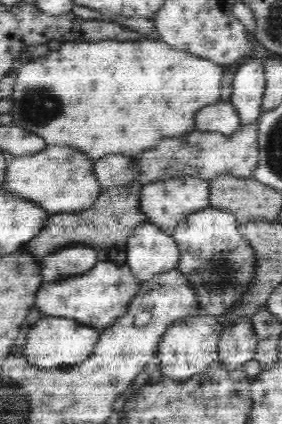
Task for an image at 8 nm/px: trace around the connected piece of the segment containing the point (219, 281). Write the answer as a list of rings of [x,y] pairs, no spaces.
[[[207,207],[189,214],[173,231],[172,235],[180,250],[180,259],[176,269],[185,277],[189,289],[195,296],[197,307],[201,313],[221,319],[234,316],[238,308],[253,292],[256,281],[258,260],[256,250],[249,244],[249,239],[242,230],[243,224],[237,221],[237,216],[229,210],[217,207]]]

